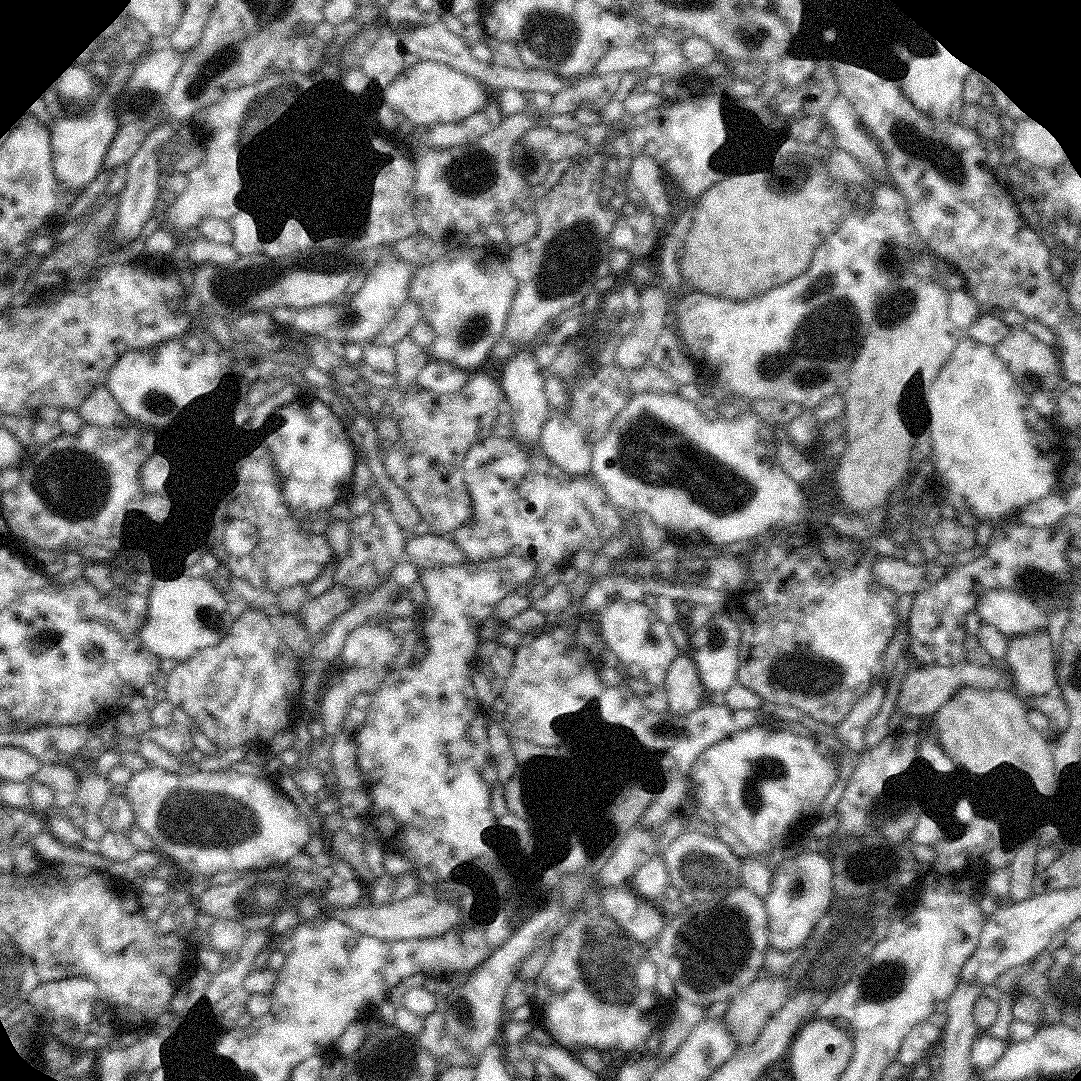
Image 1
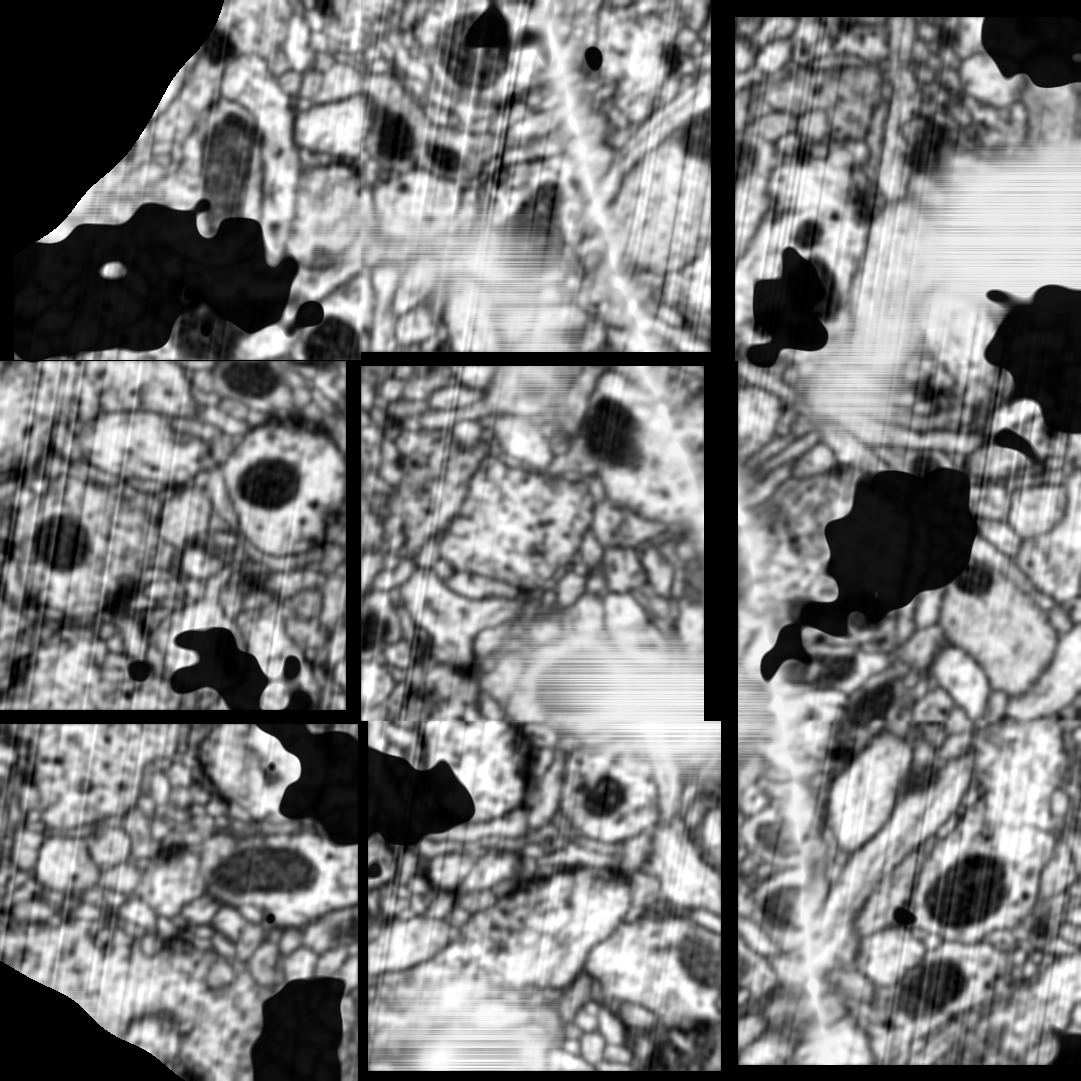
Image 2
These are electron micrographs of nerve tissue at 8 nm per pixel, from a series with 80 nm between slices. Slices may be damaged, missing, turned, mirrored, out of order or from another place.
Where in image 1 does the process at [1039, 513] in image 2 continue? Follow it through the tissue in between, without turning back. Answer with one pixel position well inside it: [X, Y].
[1011, 615]

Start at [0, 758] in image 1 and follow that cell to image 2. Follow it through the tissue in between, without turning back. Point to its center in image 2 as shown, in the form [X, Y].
[64, 865]

